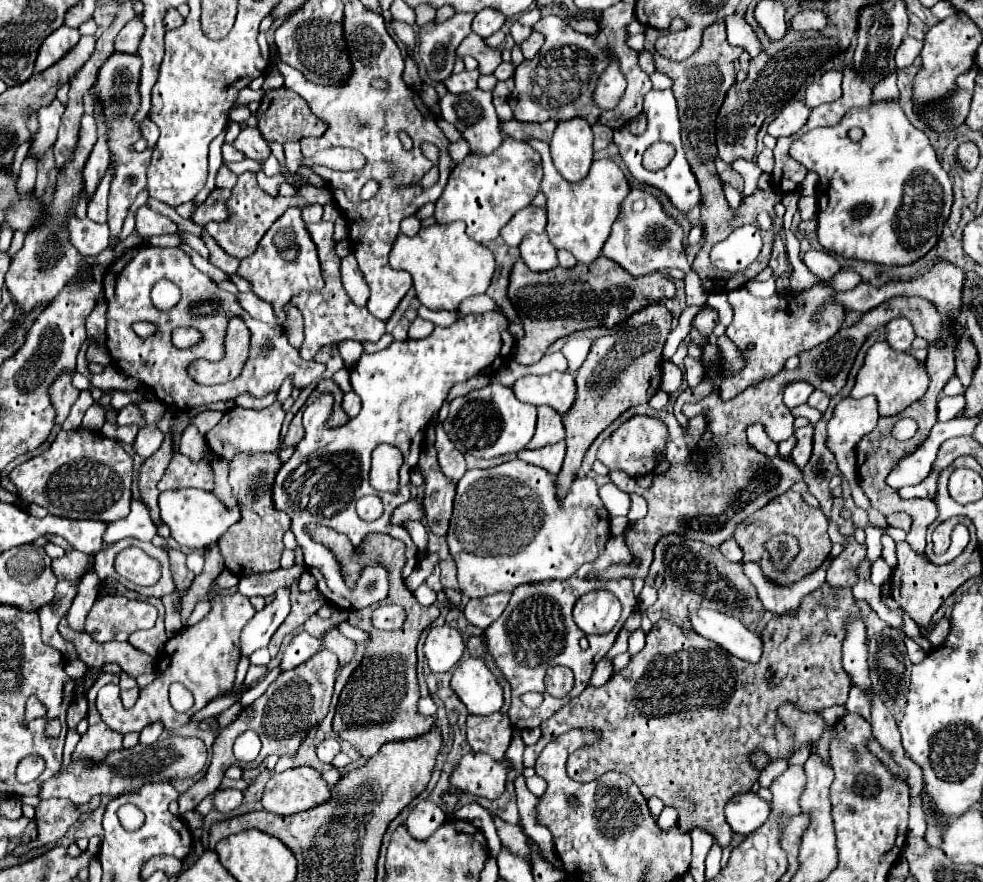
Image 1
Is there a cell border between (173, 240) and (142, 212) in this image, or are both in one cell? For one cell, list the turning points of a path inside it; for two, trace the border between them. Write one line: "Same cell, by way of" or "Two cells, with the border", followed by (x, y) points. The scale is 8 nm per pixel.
Two cells, with the border (146, 242), (150, 238), (156, 236), (175, 233)

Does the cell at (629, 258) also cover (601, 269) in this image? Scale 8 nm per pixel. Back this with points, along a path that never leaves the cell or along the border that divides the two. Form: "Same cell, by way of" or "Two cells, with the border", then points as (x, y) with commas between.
Two cells, with the border (602, 256), (611, 259), (611, 261), (623, 267), (633, 277), (644, 277), (654, 272), (664, 273)

